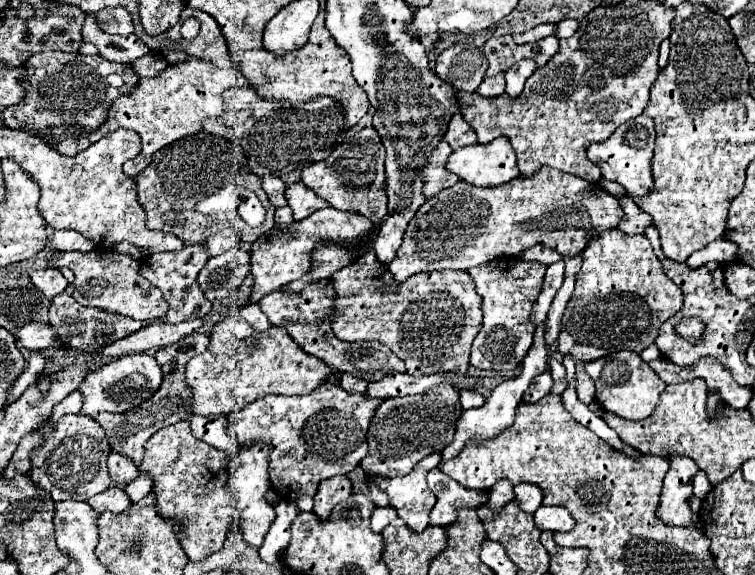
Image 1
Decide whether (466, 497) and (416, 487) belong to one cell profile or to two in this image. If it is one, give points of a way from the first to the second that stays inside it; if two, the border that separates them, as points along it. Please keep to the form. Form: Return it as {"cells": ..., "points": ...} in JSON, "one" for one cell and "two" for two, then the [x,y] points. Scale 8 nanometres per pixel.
{"cells":"two","points":[[429,524],[430,511],[434,508],[437,499],[434,493],[432,493],[432,490],[428,487],[427,475],[430,472],[430,469],[439,466]]}

